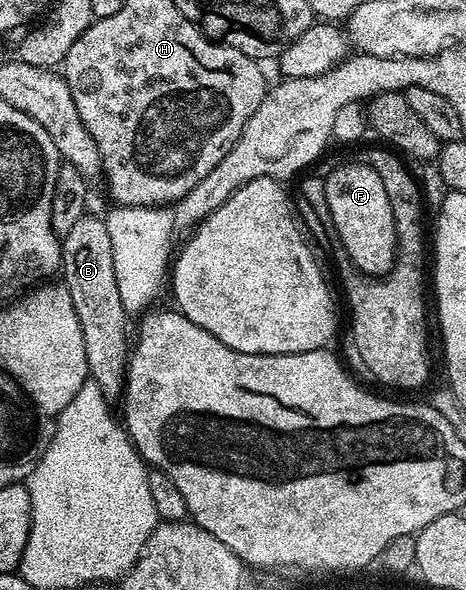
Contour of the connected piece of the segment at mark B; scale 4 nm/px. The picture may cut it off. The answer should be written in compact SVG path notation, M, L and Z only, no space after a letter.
M86 212L70 232L62 236L60 248L62 284L74 300L78 324L82 324L82 344L86 344L86 364L89 379L109 400L119 399L124 392L130 357L128 309L118 296L118 280L114 276L114 252L110 248L110 232L106 232L104 218Z

